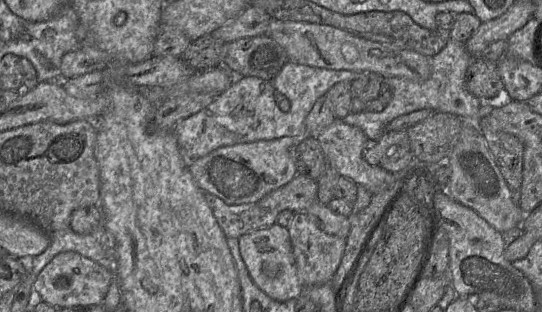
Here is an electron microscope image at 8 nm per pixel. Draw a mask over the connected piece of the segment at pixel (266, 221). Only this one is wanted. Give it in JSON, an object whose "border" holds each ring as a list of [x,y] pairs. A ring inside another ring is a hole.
{"border":[[[297,174],[288,184],[270,192],[254,203],[232,205],[211,193],[206,193],[206,199],[227,238],[238,238],[242,235],[269,227],[276,223],[278,215],[284,210],[295,213],[304,212],[317,200],[318,183],[303,174]]]}

